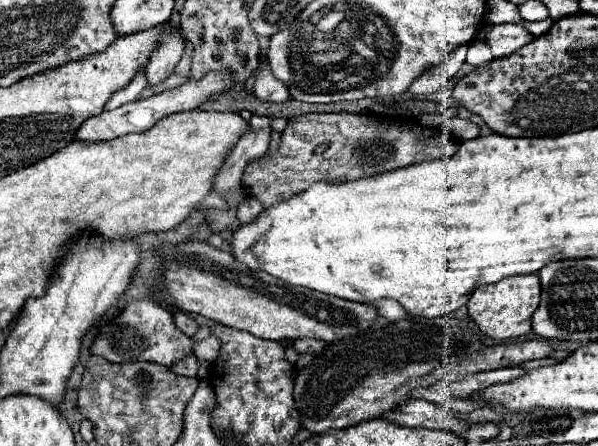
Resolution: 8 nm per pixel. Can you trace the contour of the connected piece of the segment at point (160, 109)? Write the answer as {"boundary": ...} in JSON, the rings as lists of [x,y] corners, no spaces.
{"boundary":[[[213,72],[213,74],[207,74],[203,80],[189,80],[185,86],[181,88],[173,88],[173,90],[165,90],[161,94],[155,94],[155,96],[149,96],[149,98],[139,98],[135,102],[129,102],[129,104],[123,104],[121,108],[115,108],[115,110],[105,110],[93,118],[87,118],[73,140],[79,140],[79,142],[105,142],[105,140],[113,140],[117,136],[123,136],[123,134],[129,134],[129,132],[145,132],[149,130],[159,118],[165,118],[169,114],[175,114],[175,112],[183,112],[183,110],[193,110],[197,108],[199,104],[203,104],[205,100],[209,100],[209,96],[213,94],[219,94],[223,90],[229,90],[233,86],[233,78],[227,74],[227,72]]]}

